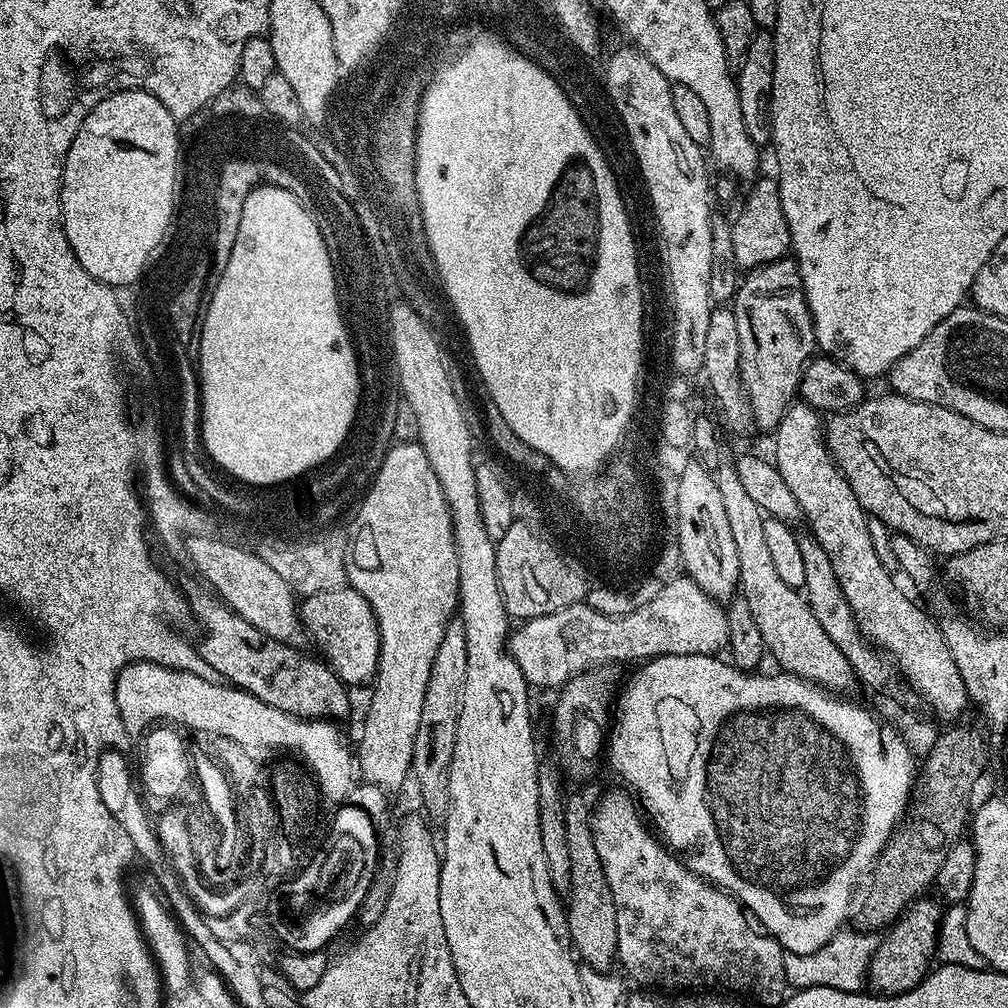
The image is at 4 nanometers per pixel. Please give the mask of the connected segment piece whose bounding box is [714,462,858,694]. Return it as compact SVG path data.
M721 462L714 469L718 494L722 494L722 503L726 509L726 519L730 521L730 534L734 538L734 550L738 550L739 591L750 605L750 614L762 630L762 642L769 657L780 663L779 667L789 676L800 676L833 694L844 694L847 688L857 687L856 671L846 660L846 654L830 642L830 634L822 630L814 610L810 610L803 591L786 586L774 567L774 561L768 553L762 522L765 513L761 512L758 502L742 486L735 467L731 463Z

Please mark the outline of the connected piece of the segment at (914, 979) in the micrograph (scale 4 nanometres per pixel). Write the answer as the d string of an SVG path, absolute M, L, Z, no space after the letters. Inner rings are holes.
M921 898L908 906L908 911L891 925L888 937L881 939L868 967L867 987L873 993L897 996L909 992L927 978L937 959L936 944L940 937L942 908L935 899ZM933 960L933 961L932 961ZM872 987L872 988L871 988Z

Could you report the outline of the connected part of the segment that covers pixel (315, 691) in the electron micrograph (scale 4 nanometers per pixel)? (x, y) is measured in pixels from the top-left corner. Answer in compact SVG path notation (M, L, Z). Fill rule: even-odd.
M199 586L192 593L187 593L186 604L204 627L204 637L198 640L200 657L208 663L217 677L223 678L231 687L241 688L254 698L274 706L291 716L302 716L306 720L340 719L352 708L348 697L349 689L323 659L315 655L307 656L299 647L278 642L262 634L250 622L246 622L221 602L207 587Z

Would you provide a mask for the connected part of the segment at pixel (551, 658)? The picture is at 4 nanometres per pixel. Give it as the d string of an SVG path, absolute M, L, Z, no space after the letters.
M681 574L674 581L661 583L658 594L630 614L607 616L583 602L566 606L548 616L524 620L519 626L521 628L517 632L515 629L511 633L508 650L533 689L559 689L580 672L612 662L608 660L647 662L658 656L711 656L719 653L719 648L723 649L728 642L725 609L707 596L686 574Z

